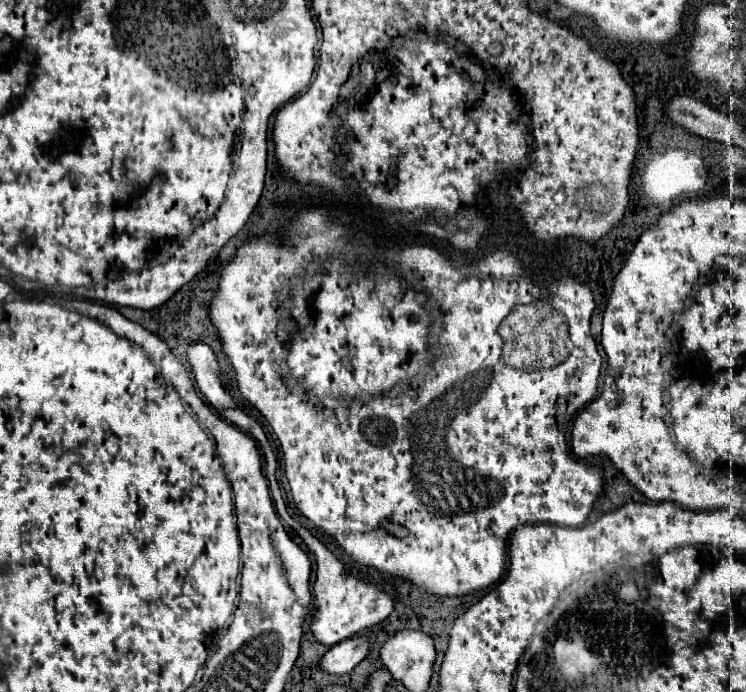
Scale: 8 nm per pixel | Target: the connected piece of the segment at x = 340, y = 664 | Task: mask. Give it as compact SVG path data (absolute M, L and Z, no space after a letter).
M364 636L334 644L322 658L322 668L330 674L346 674L370 654L370 640Z

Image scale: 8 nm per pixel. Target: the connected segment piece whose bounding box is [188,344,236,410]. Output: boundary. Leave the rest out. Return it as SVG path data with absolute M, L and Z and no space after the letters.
M194 344L188 348L188 360L194 372L194 380L200 388L200 392L208 398L208 402L216 410L228 410L236 408L236 402L226 392L222 380L220 380L220 366L210 346L206 344Z

